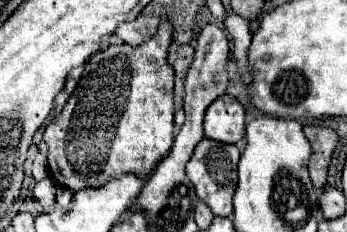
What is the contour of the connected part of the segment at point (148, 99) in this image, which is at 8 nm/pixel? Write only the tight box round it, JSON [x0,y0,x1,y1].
[43,23,175,191]

